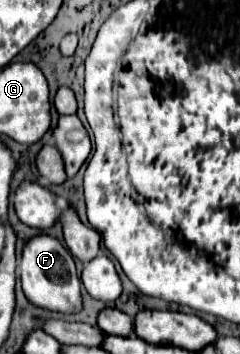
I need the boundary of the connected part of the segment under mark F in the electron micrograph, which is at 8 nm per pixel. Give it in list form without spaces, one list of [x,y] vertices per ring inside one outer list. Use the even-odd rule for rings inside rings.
[[[50,235],[32,237],[26,243],[20,259],[20,281],[28,301],[40,309],[64,315],[82,311],[82,283],[76,275],[74,257],[58,239]]]

